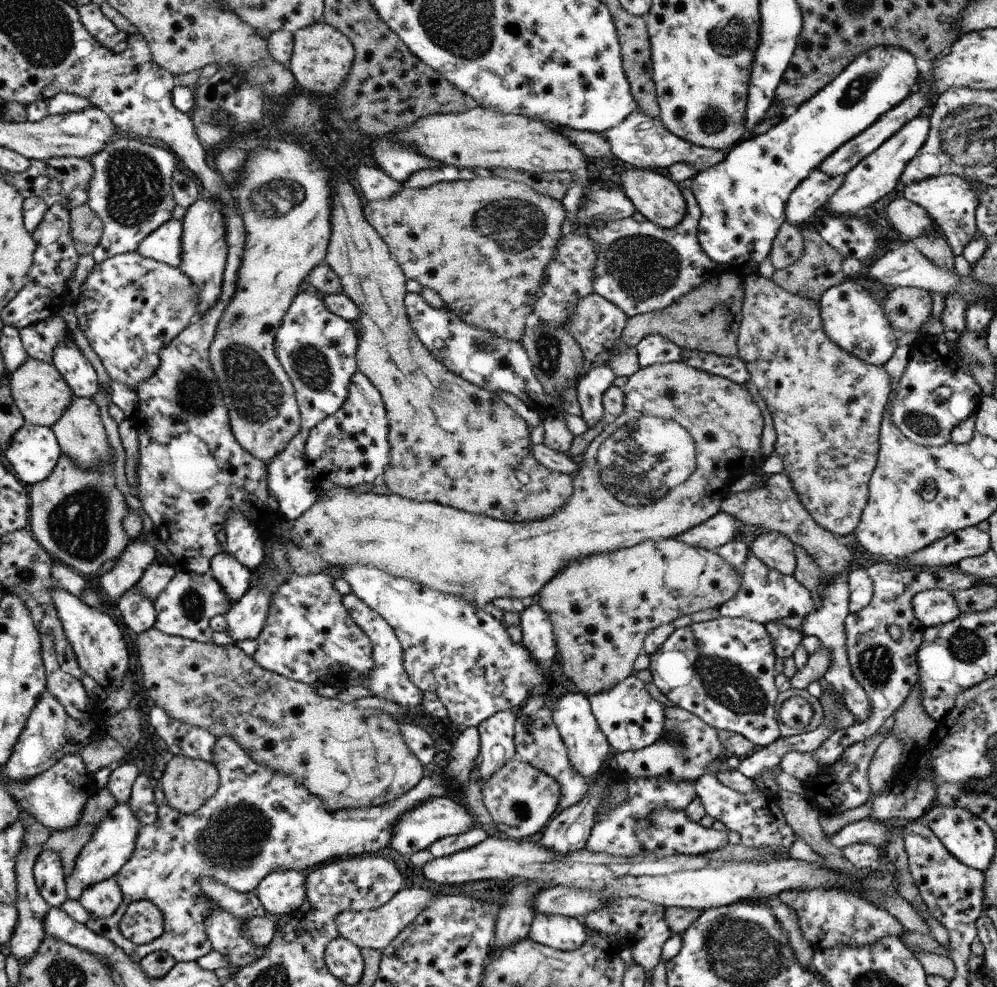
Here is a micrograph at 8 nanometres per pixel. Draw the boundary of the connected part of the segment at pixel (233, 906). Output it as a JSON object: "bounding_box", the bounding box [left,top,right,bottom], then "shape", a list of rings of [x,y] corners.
{"bounding_box":[201,876,267,920],"shape":[[[206,876],[201,881],[201,887],[203,894],[214,904],[221,906],[224,912],[230,912],[240,920],[263,917],[267,913],[254,892],[240,894],[236,889],[228,888],[216,882],[214,878],[206,878]]]}

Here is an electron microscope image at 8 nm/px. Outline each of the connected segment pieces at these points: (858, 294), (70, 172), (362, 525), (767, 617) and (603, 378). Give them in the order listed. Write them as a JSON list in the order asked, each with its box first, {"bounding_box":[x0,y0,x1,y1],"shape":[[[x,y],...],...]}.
[{"bounding_box":[817,280,900,366],"shape":[[[845,280],[830,287],[821,296],[817,305],[820,308],[822,328],[830,340],[848,354],[864,360],[866,364],[884,366],[900,345],[894,332],[890,332],[890,324],[884,318],[884,311],[880,308],[880,304],[870,294],[870,290],[866,290],[866,286],[859,282]]]},{"bounding_box":[5,157,94,208],"shape":[[[60,157],[50,160],[31,160],[31,166],[21,173],[5,172],[8,184],[13,184],[23,195],[24,200],[38,197],[46,202],[48,207],[53,204],[64,205],[64,208],[76,208],[88,202],[88,188],[94,176],[94,168],[90,157]]]},{"bounding_box":[290,361,764,611],"shape":[[[678,361],[640,367],[640,370],[629,377],[626,384],[621,386],[621,389],[624,393],[624,410],[620,416],[616,417],[614,422],[608,423],[603,431],[588,445],[584,454],[578,459],[580,468],[578,474],[573,476],[572,496],[566,500],[566,504],[562,508],[558,508],[552,516],[546,516],[544,520],[508,522],[489,516],[472,514],[436,502],[410,500],[410,498],[389,492],[384,494],[370,491],[358,495],[346,487],[336,486],[329,490],[319,489],[318,499],[314,506],[308,508],[298,519],[290,521],[290,544],[307,551],[307,553],[312,553],[313,556],[318,554],[331,571],[352,568],[356,564],[362,566],[370,564],[370,566],[376,566],[376,568],[382,569],[384,572],[396,576],[396,578],[412,580],[416,584],[422,584],[422,586],[436,590],[436,592],[460,595],[464,597],[464,600],[472,600],[472,606],[490,611],[491,602],[494,602],[496,598],[522,599],[528,602],[534,600],[548,580],[552,580],[562,568],[566,568],[574,560],[582,560],[584,556],[591,557],[592,554],[600,554],[600,552],[616,552],[647,540],[676,539],[676,536],[688,532],[690,528],[704,524],[721,511],[721,502],[730,493],[730,484],[734,480],[745,474],[754,473],[758,468],[761,468],[764,458],[762,452],[760,452],[760,448],[762,448],[760,442],[764,418],[762,418],[760,408],[752,400],[750,392],[746,390],[746,385],[736,384],[721,376],[696,370],[696,368],[688,366],[686,362]]]},{"bounding_box":[718,549,814,634],"shape":[[[750,549],[744,565],[741,590],[736,597],[718,608],[720,616],[732,619],[739,617],[764,626],[770,622],[780,622],[783,626],[799,630],[803,634],[799,626],[803,623],[803,618],[814,610],[811,593],[793,574],[784,575],[774,568],[768,568]]]},{"bounding_box":[576,366,617,426],"shape":[[[600,366],[592,368],[590,372],[579,376],[576,383],[576,398],[582,414],[580,416],[586,422],[586,426],[596,426],[604,416],[603,396],[604,393],[614,384],[617,376],[608,368]]]}]

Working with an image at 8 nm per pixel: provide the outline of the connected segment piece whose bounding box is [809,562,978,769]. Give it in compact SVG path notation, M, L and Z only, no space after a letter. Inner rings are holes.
M880 562L866 569L874 585L872 601L859 612L850 613L845 619L847 658L851 674L866 692L871 705L871 716L867 722L857 724L854 731L836 729L816 751L809 754L819 768L835 764L844 752L854 744L872 737L884 722L904 703L910 692L919 684L917 653L924 638L924 628L912 613L912 598L921 591L941 589L950 594L974 587L976 576L964 574L957 564L940 566L936 573L917 567L903 567L894 562ZM897 625L902 632L901 640L894 641L888 630Z

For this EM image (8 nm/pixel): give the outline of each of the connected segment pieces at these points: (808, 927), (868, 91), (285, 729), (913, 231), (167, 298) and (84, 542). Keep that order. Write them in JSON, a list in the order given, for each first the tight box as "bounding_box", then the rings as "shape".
[{"bounding_box":[778,887,904,950],"shape":[[[819,887],[814,889],[789,889],[778,894],[780,900],[791,906],[798,915],[802,934],[814,950],[835,947],[856,947],[875,944],[889,935],[901,937],[904,928],[883,908],[855,896],[846,887]]]},{"bounding_box":[687,46,920,279],"shape":[[[896,46],[871,48],[849,62],[831,83],[796,107],[794,113],[790,112],[776,126],[768,128],[768,132],[741,140],[720,164],[697,173],[687,184],[701,208],[698,240],[704,252],[720,266],[720,271],[734,271],[743,279],[754,272],[758,273],[760,262],[769,256],[778,228],[786,221],[785,206],[791,192],[808,178],[812,170],[818,169],[827,156],[834,154],[851,138],[862,134],[880,116],[910,95],[916,89],[918,76],[920,71],[916,58],[907,49]]]},{"bounding_box":[136,626,424,812],"shape":[[[154,626],[139,634],[136,638],[136,648],[138,648],[138,658],[140,660],[140,668],[142,670],[142,686],[148,690],[148,696],[154,700],[155,705],[159,706],[170,715],[170,718],[190,724],[190,726],[198,726],[208,730],[214,738],[222,738],[222,736],[233,736],[247,751],[250,753],[252,760],[259,761],[260,764],[267,765],[272,772],[284,772],[286,776],[291,776],[300,784],[305,784],[312,793],[320,797],[326,807],[332,812],[339,810],[352,810],[352,808],[370,808],[388,804],[409,790],[412,790],[422,777],[424,777],[423,764],[419,758],[408,748],[400,725],[394,720],[392,715],[384,713],[381,709],[363,708],[354,706],[352,703],[344,703],[339,699],[324,698],[320,696],[312,685],[290,679],[286,676],[280,676],[279,673],[270,672],[260,664],[256,664],[253,656],[246,655],[236,643],[228,645],[216,645],[214,643],[204,644],[199,641],[188,640],[179,636],[168,636],[167,633],[160,632]]]},{"bounding_box":[886,194,935,240],"shape":[[[899,194],[888,206],[886,210],[892,228],[902,232],[911,240],[916,236],[924,236],[930,228],[935,228],[934,220],[930,214],[920,208],[918,204],[908,202],[902,194]]]},{"bounding_box":[73,251,198,394],"shape":[[[139,251],[122,253],[103,263],[96,263],[79,291],[80,294],[73,298],[73,304],[80,330],[98,354],[111,380],[126,384],[136,394],[136,388],[146,384],[158,370],[162,350],[197,318],[198,292],[194,290],[191,277],[180,268],[144,257]]]},{"bounding_box":[28,450,131,579],"shape":[[[114,450],[112,464],[102,468],[80,468],[70,456],[63,454],[48,480],[29,487],[32,506],[28,529],[34,540],[54,562],[69,566],[86,579],[104,562],[118,559],[130,544],[124,520],[131,508],[116,487],[115,462]]]}]

